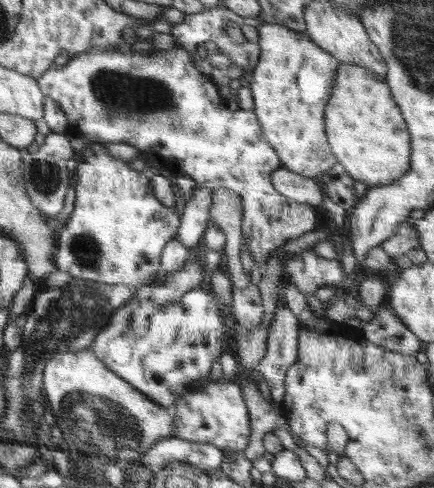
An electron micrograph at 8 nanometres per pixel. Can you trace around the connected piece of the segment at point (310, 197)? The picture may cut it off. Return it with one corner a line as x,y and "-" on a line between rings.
278,167
272,172
271,182
286,198
310,205
314,209
322,207
323,196
320,187
308,177
302,177
288,168

